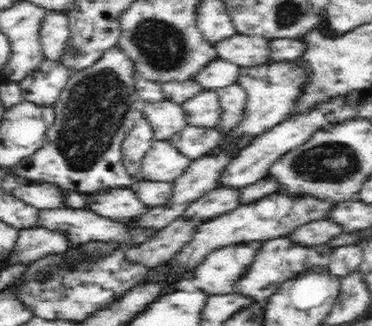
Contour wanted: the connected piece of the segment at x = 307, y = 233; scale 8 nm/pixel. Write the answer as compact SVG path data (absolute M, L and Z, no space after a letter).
M324 218L301 225L288 236L296 239L296 242L300 242L300 244L313 246L328 243L328 241L336 239L342 233L346 233L344 226L338 224L332 218Z

